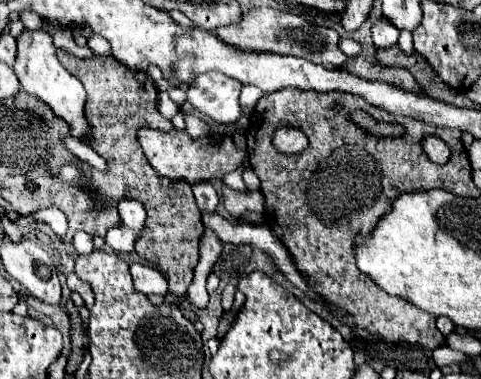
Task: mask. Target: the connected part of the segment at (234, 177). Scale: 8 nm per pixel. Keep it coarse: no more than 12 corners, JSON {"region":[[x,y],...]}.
{"region":[[245,161],[239,169],[227,173],[223,183],[235,191],[247,193],[241,173],[249,167]]}

